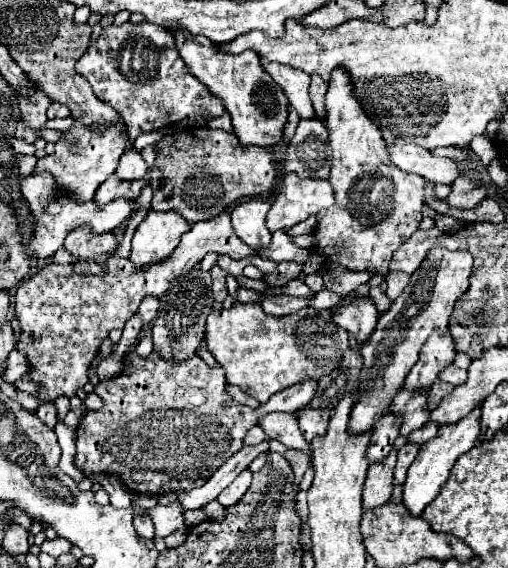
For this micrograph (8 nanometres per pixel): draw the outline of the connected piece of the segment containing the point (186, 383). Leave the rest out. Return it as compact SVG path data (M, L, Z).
M129 353L129 359L131 369L95 387L95 393L105 405L101 411L87 411L81 419L77 427L75 465L87 477L119 477L133 495L157 497L177 493L183 511L201 509L209 501L215 501L259 453L269 451L267 441L255 447L243 447L247 431L255 427L263 415L271 411L299 413L317 389L317 381L303 381L301 385L293 385L273 395L265 405L251 409L231 401L225 393L225 371L221 367L209 367L197 355L181 365L169 365L159 359L157 353L151 353L149 359Z

